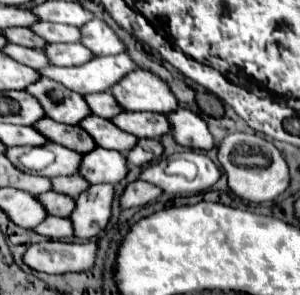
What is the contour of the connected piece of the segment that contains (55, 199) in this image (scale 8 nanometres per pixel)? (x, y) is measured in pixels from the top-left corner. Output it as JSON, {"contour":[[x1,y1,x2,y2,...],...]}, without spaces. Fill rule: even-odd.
{"contour":[[48,191,44,195,38,197,42,205,46,205,50,215,60,215,60,217,70,217,72,211,76,209,76,199,64,193,56,193,56,191]]}

